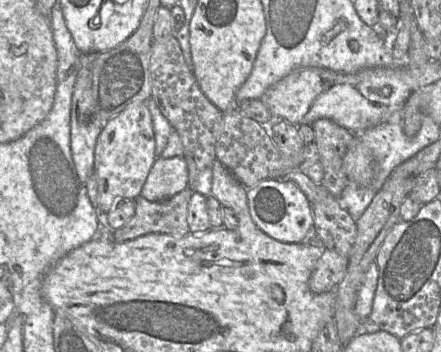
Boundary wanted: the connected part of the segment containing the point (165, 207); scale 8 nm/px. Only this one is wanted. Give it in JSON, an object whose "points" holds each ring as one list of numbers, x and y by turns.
{"points":[[194,189,183,191,164,201,150,201,140,195,134,216,115,230,114,240,126,242,150,233,185,236,190,232,187,222,188,205]]}

